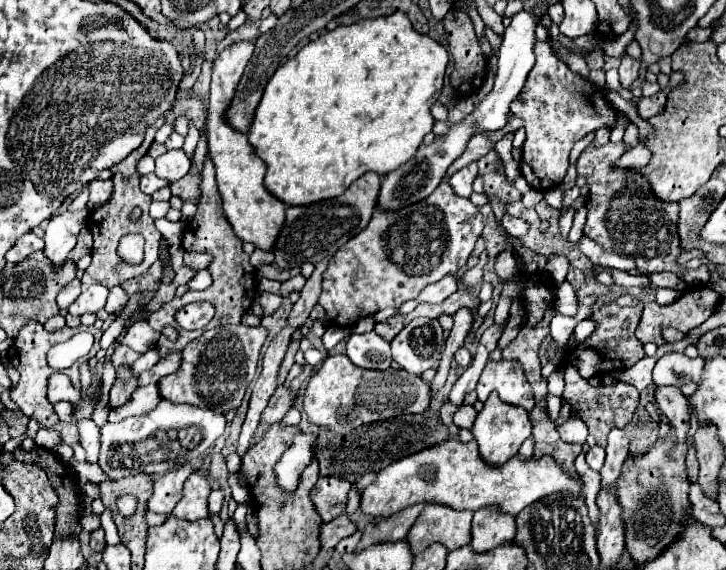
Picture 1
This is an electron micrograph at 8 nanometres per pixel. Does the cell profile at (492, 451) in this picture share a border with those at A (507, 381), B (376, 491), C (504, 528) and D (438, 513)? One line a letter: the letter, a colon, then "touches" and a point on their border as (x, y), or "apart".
A: touches (506, 402)
B: touches (486, 462)
C: apart
D: apart

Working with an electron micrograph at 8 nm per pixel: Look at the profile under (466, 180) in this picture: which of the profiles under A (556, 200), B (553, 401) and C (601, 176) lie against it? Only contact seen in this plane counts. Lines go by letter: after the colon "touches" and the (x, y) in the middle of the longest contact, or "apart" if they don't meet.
A: apart
B: apart
C: apart

